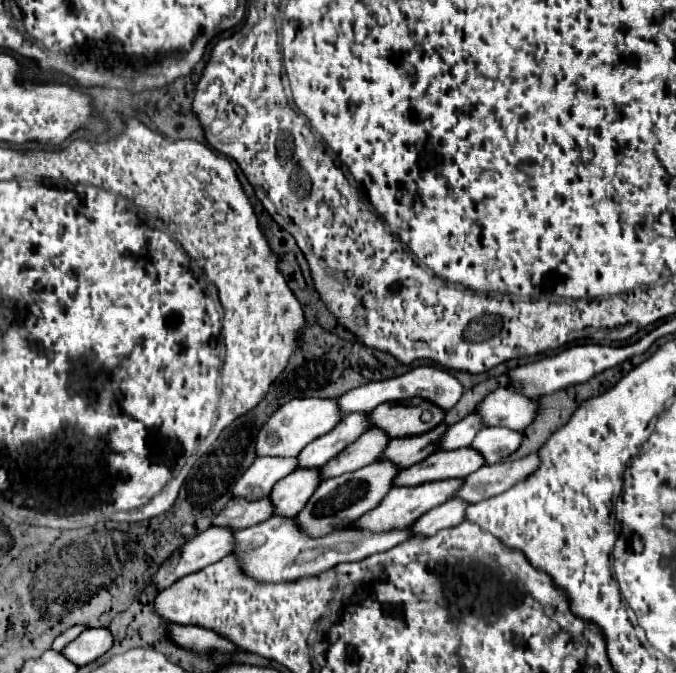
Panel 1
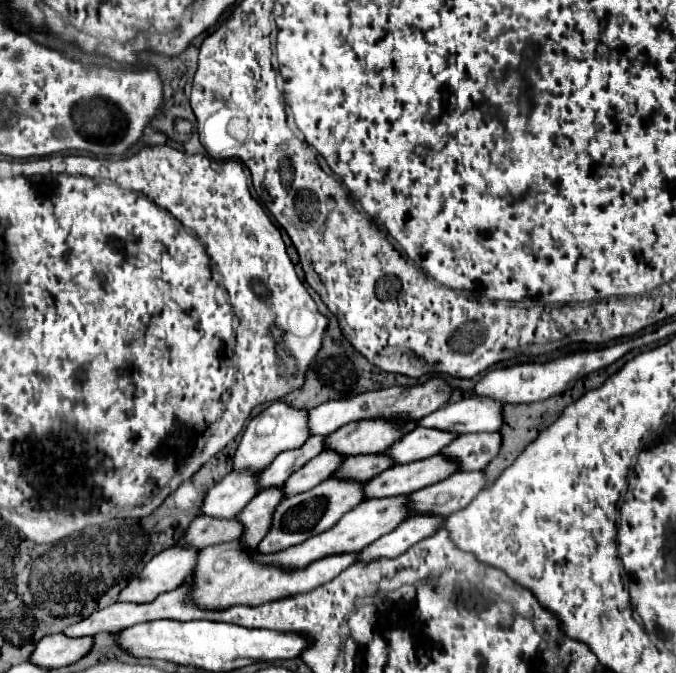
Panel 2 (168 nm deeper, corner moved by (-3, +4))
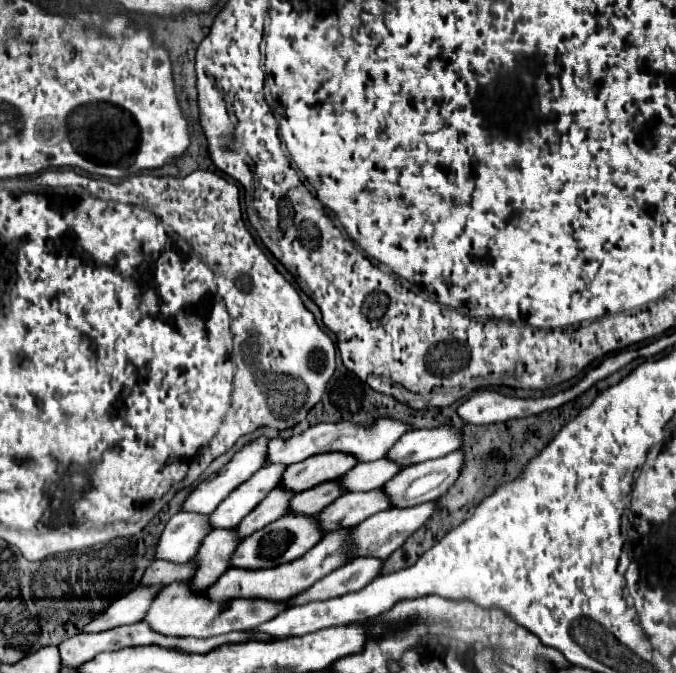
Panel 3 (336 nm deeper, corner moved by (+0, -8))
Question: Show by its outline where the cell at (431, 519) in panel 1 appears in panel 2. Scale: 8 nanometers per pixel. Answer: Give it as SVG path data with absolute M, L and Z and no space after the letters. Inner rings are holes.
M411 516L407 520L403 520L399 524L399 528L395 528L393 532L389 532L387 536L381 536L379 540L375 540L373 544L369 544L367 548L363 548L359 552L357 562L361 564L369 564L381 558L397 558L399 554L403 554L405 550L409 550L413 544L417 544L419 540L435 534L443 524L443 516Z

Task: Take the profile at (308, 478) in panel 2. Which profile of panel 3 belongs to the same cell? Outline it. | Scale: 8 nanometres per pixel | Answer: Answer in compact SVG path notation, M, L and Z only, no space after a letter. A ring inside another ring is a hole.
M274 488L240 524L238 524L238 534L242 538L250 536L252 532L264 528L266 524L274 522L276 518L284 516L290 508L290 500L292 500L292 492L284 492L282 488Z

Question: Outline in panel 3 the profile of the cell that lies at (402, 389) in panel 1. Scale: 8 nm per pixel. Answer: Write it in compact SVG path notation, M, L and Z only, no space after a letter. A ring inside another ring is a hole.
M378 418L368 426L362 426L358 422L318 422L310 426L306 432L290 438L274 438L268 444L268 464L270 462L282 462L282 464L296 464L300 460L306 460L308 456L322 454L322 452L348 452L354 454L360 462L372 462L380 456L384 458L388 454L388 448L408 432L408 424L396 418Z

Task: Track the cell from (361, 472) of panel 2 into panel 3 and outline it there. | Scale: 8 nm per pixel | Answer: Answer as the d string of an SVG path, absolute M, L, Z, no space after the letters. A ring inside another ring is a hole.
M338 480L324 482L316 488L310 488L308 492L298 492L290 502L290 510L302 512L302 514L320 514L328 504L332 504L342 494L344 492L338 486Z

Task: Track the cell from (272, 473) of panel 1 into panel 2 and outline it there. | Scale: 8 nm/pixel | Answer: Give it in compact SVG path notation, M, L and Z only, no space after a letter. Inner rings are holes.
M233 472L227 474L211 490L207 490L203 504L199 506L199 514L219 520L235 518L245 504L257 496L255 476L259 476L259 472L251 472L251 476L235 476Z

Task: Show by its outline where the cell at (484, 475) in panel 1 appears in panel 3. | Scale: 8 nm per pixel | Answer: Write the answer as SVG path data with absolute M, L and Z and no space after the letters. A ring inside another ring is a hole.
M424 502L424 504L412 506L412 508L384 510L384 512L378 512L374 516L366 518L362 524L358 524L354 528L354 542L358 544L356 556L388 558L396 548L400 548L400 544L404 544L404 540L408 540L408 536L412 536L412 532L416 532L416 528L426 524L436 512L440 512L438 502Z

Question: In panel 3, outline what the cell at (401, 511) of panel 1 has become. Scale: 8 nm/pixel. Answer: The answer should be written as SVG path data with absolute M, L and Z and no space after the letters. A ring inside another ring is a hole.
M340 528L336 532L328 532L320 544L310 548L302 558L280 564L276 568L260 568L260 570L246 570L246 568L230 568L208 588L208 596L214 600L230 600L230 598L268 598L268 600L288 600L290 596L296 596L304 592L304 588L310 588L316 580L328 576L342 564L348 564L354 560L356 542L352 540L352 528Z

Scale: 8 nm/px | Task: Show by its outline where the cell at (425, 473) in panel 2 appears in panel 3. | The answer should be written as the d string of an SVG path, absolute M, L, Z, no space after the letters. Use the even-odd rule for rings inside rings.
M376 488L372 492L348 492L342 494L338 500L334 500L330 506L326 506L318 518L324 532L338 530L338 528L352 528L360 524L362 520L370 518L376 512L390 510L392 504L388 500L388 494L382 488Z

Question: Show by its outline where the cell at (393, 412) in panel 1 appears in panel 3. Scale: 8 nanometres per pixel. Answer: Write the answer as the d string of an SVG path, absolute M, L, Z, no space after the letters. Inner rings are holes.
M326 452L320 456L310 456L308 460L302 460L286 468L282 486L292 492L302 492L322 482L344 476L344 472L352 470L354 464L356 460L352 460L352 456L344 456L342 452L334 452L334 454Z

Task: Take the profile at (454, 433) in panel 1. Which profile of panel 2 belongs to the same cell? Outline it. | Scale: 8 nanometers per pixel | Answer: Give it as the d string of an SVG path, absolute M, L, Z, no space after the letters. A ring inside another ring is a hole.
M413 428L411 432L403 434L399 440L395 440L385 454L395 464L409 464L415 460L425 460L429 456L439 454L443 446L447 446L457 436L451 436L451 432L439 432L433 428Z

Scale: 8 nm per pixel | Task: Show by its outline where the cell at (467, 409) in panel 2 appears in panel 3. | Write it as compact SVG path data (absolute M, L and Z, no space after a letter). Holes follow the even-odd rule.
M440 426L430 430L406 432L386 454L388 458L408 466L424 460L446 456L462 446L462 430L456 426Z

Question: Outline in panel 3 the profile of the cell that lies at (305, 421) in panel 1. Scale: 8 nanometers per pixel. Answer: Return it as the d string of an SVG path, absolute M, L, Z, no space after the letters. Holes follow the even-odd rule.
M260 436L248 444L242 446L234 454L234 458L216 474L208 478L208 482L200 482L200 486L186 498L182 510L188 512L200 512L200 514L212 514L218 504L228 496L228 492L236 490L240 482L248 480L254 472L258 472L266 460L268 460L268 440L266 436Z

